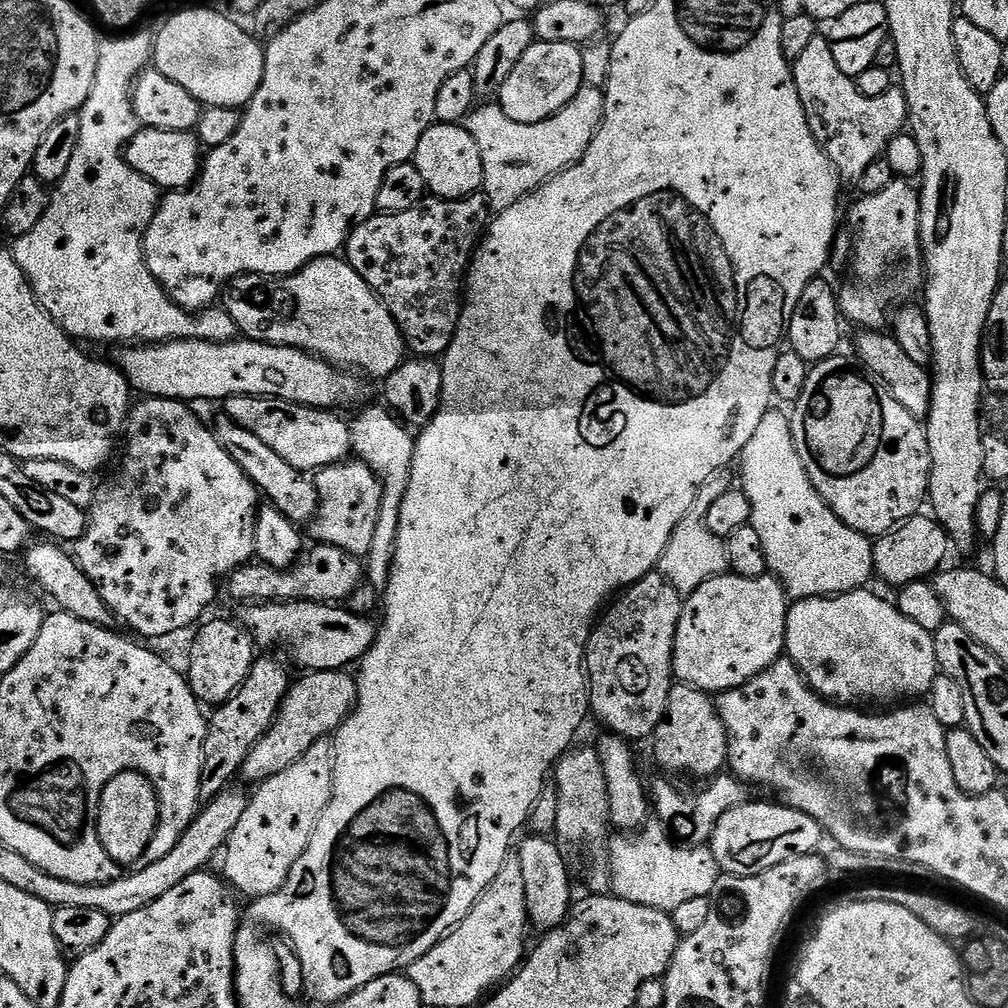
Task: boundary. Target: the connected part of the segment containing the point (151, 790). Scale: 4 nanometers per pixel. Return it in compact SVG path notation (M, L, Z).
M124 769L103 787L96 829L106 854L121 868L133 867L143 859L159 820L160 799L155 783L135 769Z

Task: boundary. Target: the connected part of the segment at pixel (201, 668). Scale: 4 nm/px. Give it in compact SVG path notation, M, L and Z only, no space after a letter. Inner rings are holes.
M205 619L195 629L196 637L193 638L192 649L188 652L186 679L190 690L201 705L219 706L225 704L240 689L242 682L250 674L254 659L252 653L254 640L239 623L231 624L228 620L207 620Z

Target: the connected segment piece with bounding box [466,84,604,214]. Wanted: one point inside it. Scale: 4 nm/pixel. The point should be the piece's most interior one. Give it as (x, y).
(517, 158)

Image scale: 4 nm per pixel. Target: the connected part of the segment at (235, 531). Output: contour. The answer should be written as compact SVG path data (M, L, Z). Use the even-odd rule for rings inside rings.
M161 396L140 398L133 403L128 410L128 421L124 424L122 433L122 447L118 452L120 465L104 481L101 479L97 483L96 493L86 510L85 532L74 541L76 562L86 574L86 578L90 578L90 582L98 590L102 602L106 602L106 606L119 623L121 620L126 627L133 628L137 632L137 634L135 633L137 637L145 636L145 638L140 637L145 641L160 640L163 636L172 636L175 632L182 631L183 628L190 627L189 629L191 629L205 615L203 612L211 606L216 592L218 596L218 585L221 581L236 568L244 567L256 554L254 546L254 530L256 529L256 513L258 511L256 488L242 470L242 466L238 466L238 462L234 462L234 458L230 458L230 454L226 454L226 450L222 450L222 446L218 446L216 435L212 433L211 427L207 423L204 425L188 408L191 407L183 400L167 400Z

